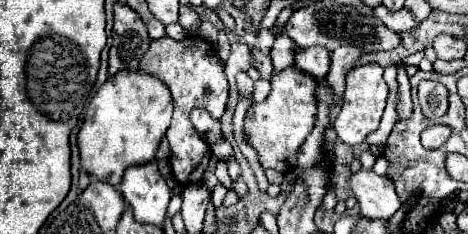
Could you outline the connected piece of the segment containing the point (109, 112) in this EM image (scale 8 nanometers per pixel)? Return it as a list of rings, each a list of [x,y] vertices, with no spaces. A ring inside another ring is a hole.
[[[118,71],[108,77],[92,97],[78,133],[84,171],[118,187],[126,167],[148,163],[156,157],[158,145],[170,127],[170,117],[172,95],[156,75],[144,71]]]

